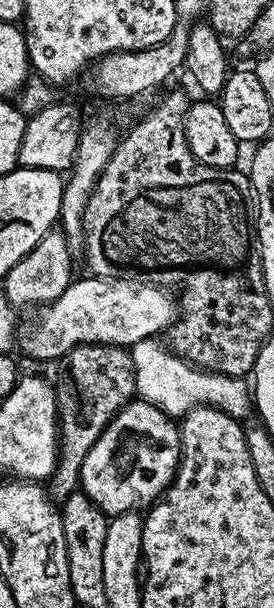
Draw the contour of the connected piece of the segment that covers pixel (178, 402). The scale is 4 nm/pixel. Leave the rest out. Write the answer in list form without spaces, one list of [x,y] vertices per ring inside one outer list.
[[[155,337],[141,339],[141,343],[130,346],[129,352],[135,368],[136,394],[172,419],[181,419],[196,405],[212,405],[236,419],[243,419],[247,412],[252,412],[253,393],[242,377],[230,377],[199,369],[184,357],[172,353],[162,340]]]

